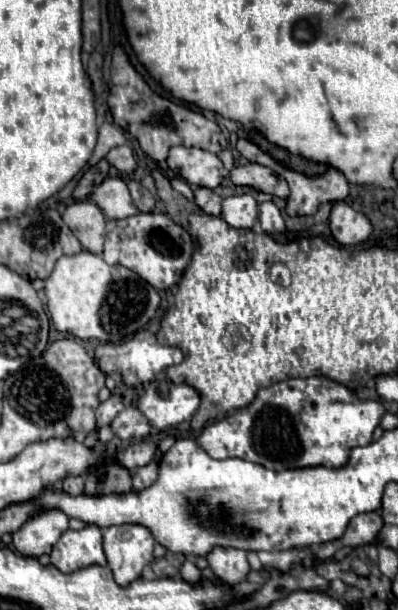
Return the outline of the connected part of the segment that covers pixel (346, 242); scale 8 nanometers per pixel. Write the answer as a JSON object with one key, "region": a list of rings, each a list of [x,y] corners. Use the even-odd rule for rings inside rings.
{"region":[[[335,202],[331,208],[331,218],[329,218],[329,226],[331,226],[331,234],[333,238],[343,244],[343,246],[355,246],[361,244],[369,238],[369,234],[373,232],[373,224],[371,220],[361,214],[355,212],[351,206],[347,206],[345,202]]]}

